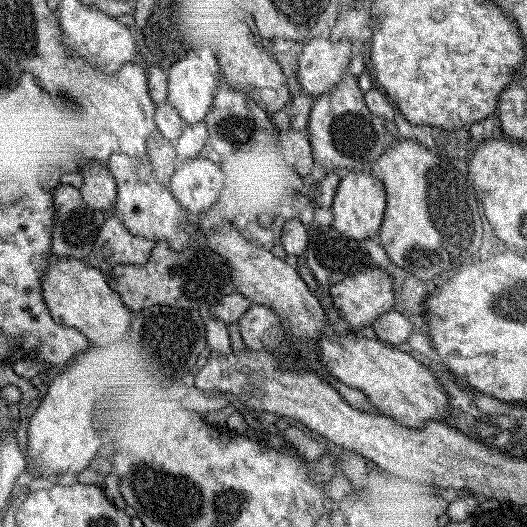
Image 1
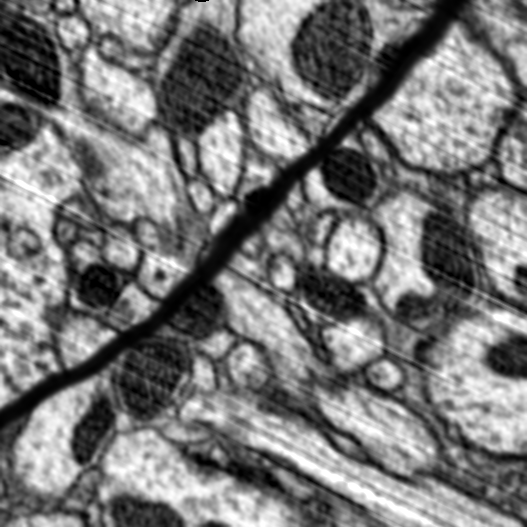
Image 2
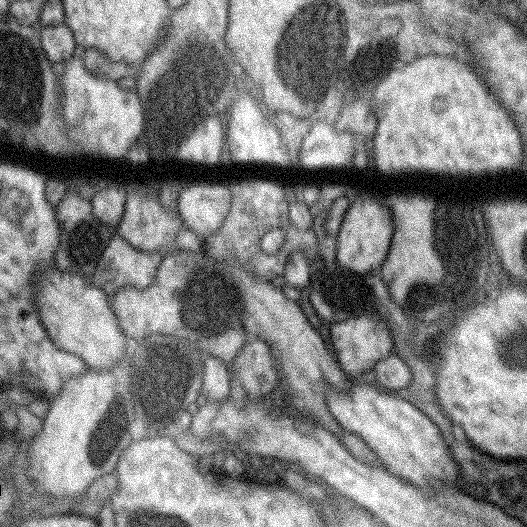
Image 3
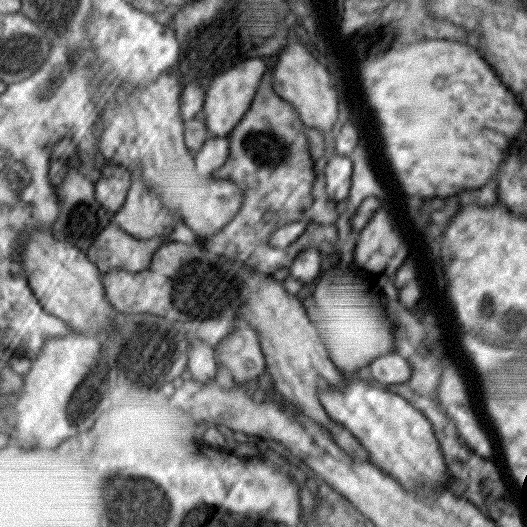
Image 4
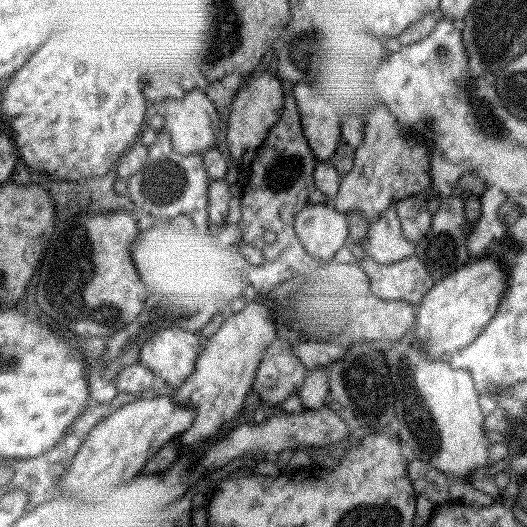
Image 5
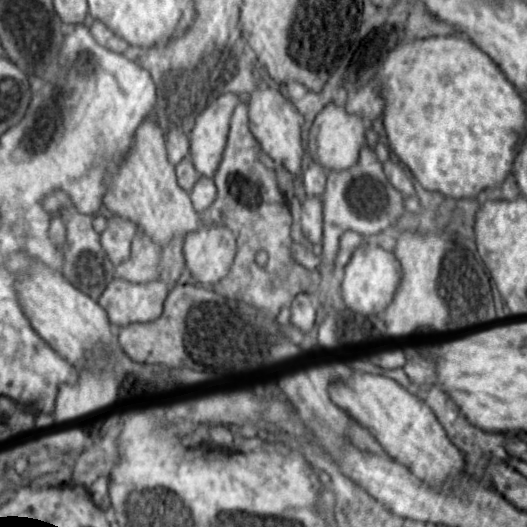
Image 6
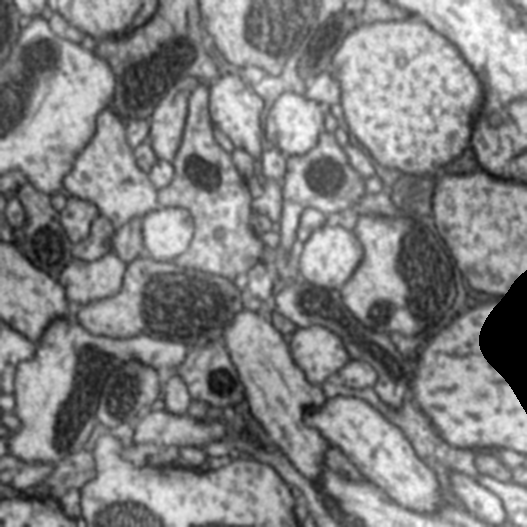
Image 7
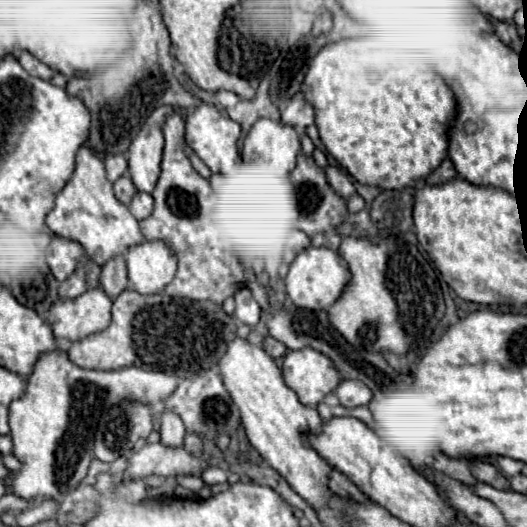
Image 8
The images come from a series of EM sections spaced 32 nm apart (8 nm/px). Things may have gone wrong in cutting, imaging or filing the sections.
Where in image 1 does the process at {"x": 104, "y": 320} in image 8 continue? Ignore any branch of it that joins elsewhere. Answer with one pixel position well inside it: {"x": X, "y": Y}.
{"x": 115, "y": 245}

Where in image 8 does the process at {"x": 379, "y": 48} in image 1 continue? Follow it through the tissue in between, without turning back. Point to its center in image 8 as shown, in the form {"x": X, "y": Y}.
{"x": 383, "y": 113}

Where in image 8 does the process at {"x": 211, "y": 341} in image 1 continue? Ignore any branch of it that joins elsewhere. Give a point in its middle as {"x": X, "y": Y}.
{"x": 173, "y": 436}

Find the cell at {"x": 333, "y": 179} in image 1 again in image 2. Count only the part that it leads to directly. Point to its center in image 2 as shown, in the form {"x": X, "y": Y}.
{"x": 319, "y": 234}

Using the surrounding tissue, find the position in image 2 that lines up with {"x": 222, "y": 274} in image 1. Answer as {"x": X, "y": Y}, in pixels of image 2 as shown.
{"x": 208, "y": 305}

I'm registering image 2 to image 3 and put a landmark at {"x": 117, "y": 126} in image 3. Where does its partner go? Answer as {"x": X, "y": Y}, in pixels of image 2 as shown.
{"x": 134, "y": 111}

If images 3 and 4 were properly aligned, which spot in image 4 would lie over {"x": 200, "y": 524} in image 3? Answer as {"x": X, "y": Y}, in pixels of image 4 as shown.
{"x": 173, "y": 489}

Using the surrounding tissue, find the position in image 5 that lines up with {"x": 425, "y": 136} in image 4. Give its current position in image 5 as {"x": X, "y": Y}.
{"x": 83, "y": 121}

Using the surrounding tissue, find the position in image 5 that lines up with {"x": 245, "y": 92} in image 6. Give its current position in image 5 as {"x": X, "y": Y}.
{"x": 284, "y": 81}

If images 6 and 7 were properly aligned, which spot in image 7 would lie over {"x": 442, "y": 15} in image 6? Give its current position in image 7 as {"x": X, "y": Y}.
{"x": 401, "y": 0}

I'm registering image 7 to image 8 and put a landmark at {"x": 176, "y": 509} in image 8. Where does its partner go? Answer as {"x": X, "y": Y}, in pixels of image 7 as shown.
{"x": 176, "y": 480}

